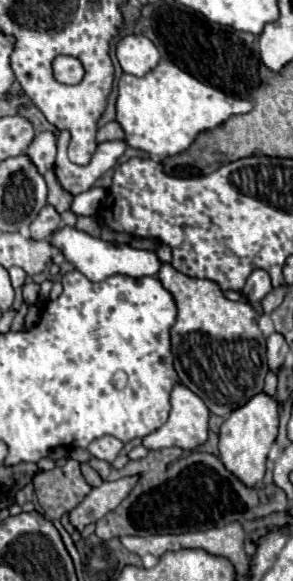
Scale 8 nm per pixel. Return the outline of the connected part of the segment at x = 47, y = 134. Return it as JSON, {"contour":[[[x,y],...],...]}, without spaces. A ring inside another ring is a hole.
{"contour":[[[42,131],[40,135],[34,137],[26,153],[30,155],[38,171],[46,173],[48,169],[52,169],[56,159],[56,135],[52,131]]]}

